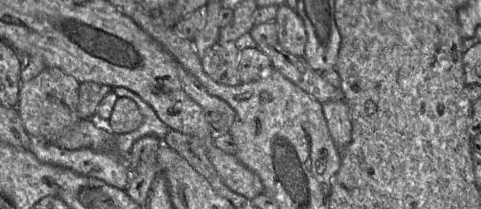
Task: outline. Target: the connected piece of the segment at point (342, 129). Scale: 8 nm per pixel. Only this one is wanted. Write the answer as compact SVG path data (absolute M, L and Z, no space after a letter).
M344 100L322 103L329 133L336 145L342 151L351 141L352 123L349 108Z

